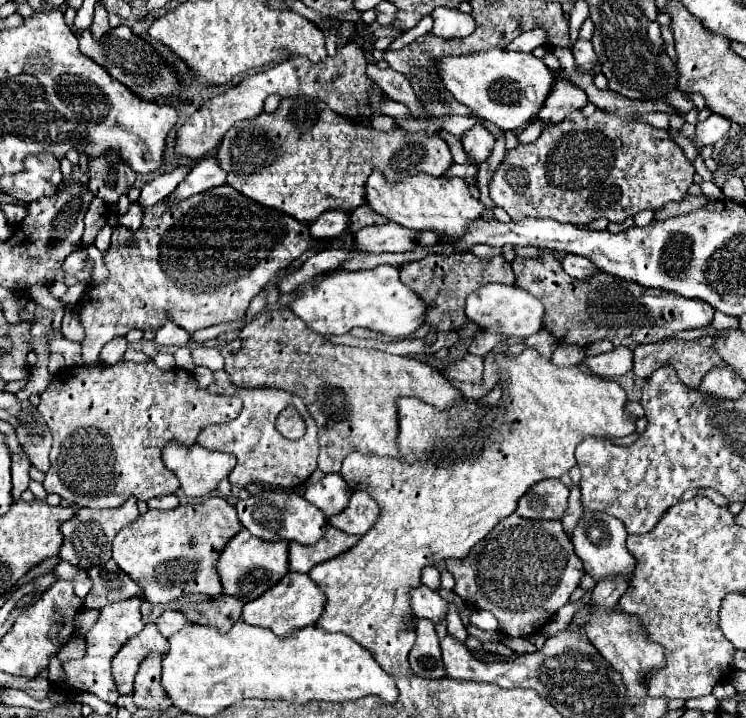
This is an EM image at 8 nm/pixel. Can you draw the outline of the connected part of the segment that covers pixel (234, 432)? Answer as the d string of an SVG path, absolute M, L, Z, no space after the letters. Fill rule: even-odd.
M214 371L214 383L208 387L210 393L214 395L236 395L242 399L244 407L242 413L230 421L230 423L220 423L220 425L208 425L206 429L200 431L198 439L202 447L212 449L212 451L230 451L238 463L230 473L230 483L232 485L248 485L248 483L266 483L274 487L298 487L302 485L316 469L316 459L318 459L318 429L314 417L308 413L304 401L288 391L280 389L240 389L234 387L228 379L226 371ZM286 407L296 407L298 413L306 421L306 435L298 441L290 441L282 437L276 429L276 419L278 413Z

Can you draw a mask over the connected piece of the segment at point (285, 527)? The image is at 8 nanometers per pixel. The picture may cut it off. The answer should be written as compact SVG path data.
M262 489L248 499L240 499L236 503L238 519L240 523L254 535L264 541L298 541L302 545L316 543L324 531L326 531L326 517L316 509L316 505L310 505L310 501L304 501L304 497L296 493L286 493L278 489Z

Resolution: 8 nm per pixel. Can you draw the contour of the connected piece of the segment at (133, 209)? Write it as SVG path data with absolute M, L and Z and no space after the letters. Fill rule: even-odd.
M130 203L130 209L118 217L118 223L136 231L142 225L142 217L144 217L144 207L138 203Z

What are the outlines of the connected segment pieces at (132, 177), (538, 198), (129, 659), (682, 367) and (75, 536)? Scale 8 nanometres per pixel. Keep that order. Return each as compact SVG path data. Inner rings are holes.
M104 153L104 157L90 157L88 159L88 175L90 179L90 189L96 193L96 197L104 199L110 207L116 205L118 197L122 193L128 193L128 189L132 187L132 183L136 181L136 173L132 171L132 167L126 161L120 161L120 157L116 157L116 153Z
M576 111L576 117L572 117L572 119L568 119L568 121L562 121L562 125L554 125L552 129L544 129L542 131L542 135L540 135L540 139L538 141L534 141L534 143L518 143L514 149L510 149L508 151L508 155L504 157L504 161L500 163L500 167L496 169L496 173L494 173L494 177L492 177L492 181L490 181L490 197L492 197L492 201L498 205L498 207L502 207L514 221L518 221L518 219L522 219L522 217L538 217L538 219L554 219L554 221L560 221L560 223L572 223L572 225L586 225L586 223L592 223L594 219L598 219L598 217L606 217L608 221L616 221L616 223L620 223L620 221L624 221L626 217L632 217L632 215L636 215L638 211L642 211L642 209L660 209L664 203L668 203L668 201L680 201L684 195L686 195L686 191L688 191L688 187L692 185L692 177L694 177L694 167L692 167L692 163L684 157L684 151L668 137L668 131L664 131L664 129L656 129L656 127L652 127L652 125L648 125L648 123L640 123L640 121L636 121L634 117L628 117L628 115L624 115L624 117L620 117L620 115L614 115L614 113L608 113L608 111L596 111L594 115L590 115L590 117L584 117L580 111Z
M148 623L136 637L128 639L112 659L112 677L120 695L132 695L138 665L152 651L164 655L168 651L168 641L154 623Z
M698 339L694 341L666 341L666 343L650 343L650 345L638 345L634 349L634 375L646 379L658 365L668 363L678 371L678 377L688 385L688 387L698 387L702 377L712 369L712 367L720 367L724 365L724 361L720 359L720 355L716 353L714 347L706 347L702 345Z
M128 497L128 501L124 501L124 505L116 509L88 509L88 507L78 509L78 513L66 523L62 523L60 527L64 535L64 541L60 547L60 559L72 563L78 569L90 569L94 565L104 565L104 561L108 561L112 555L112 541L118 535L118 531L124 525L130 525L138 515L140 513L136 507L136 497Z

